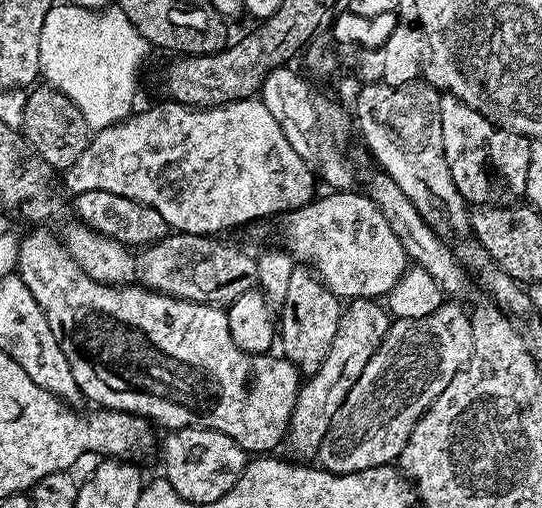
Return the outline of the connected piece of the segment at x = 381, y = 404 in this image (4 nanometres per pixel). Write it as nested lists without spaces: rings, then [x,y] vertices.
[[[445,302],[438,310],[434,310],[434,314],[426,314],[426,318],[393,319],[389,323],[384,340],[370,362],[366,362],[362,378],[358,378],[358,382],[354,382],[346,394],[346,402],[342,402],[338,414],[334,414],[330,430],[326,430],[326,438],[322,438],[316,450],[314,460],[319,467],[341,476],[392,464],[399,457],[424,411],[438,398],[438,394],[442,394],[442,390],[446,390],[446,386],[450,386],[450,382],[464,367],[466,354],[471,353],[472,316],[464,313],[456,304],[459,303]]]

